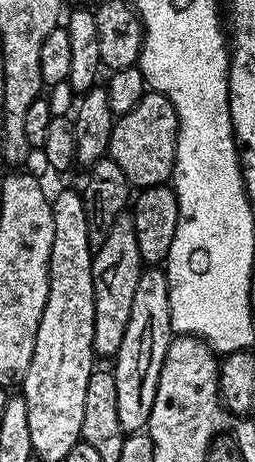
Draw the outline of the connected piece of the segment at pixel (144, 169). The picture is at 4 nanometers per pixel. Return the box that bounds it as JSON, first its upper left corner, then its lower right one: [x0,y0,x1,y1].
[108,91,178,190]

